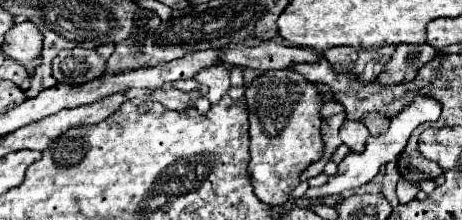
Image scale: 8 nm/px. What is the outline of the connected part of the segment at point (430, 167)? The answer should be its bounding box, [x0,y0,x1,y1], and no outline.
[398,124,442,183]

